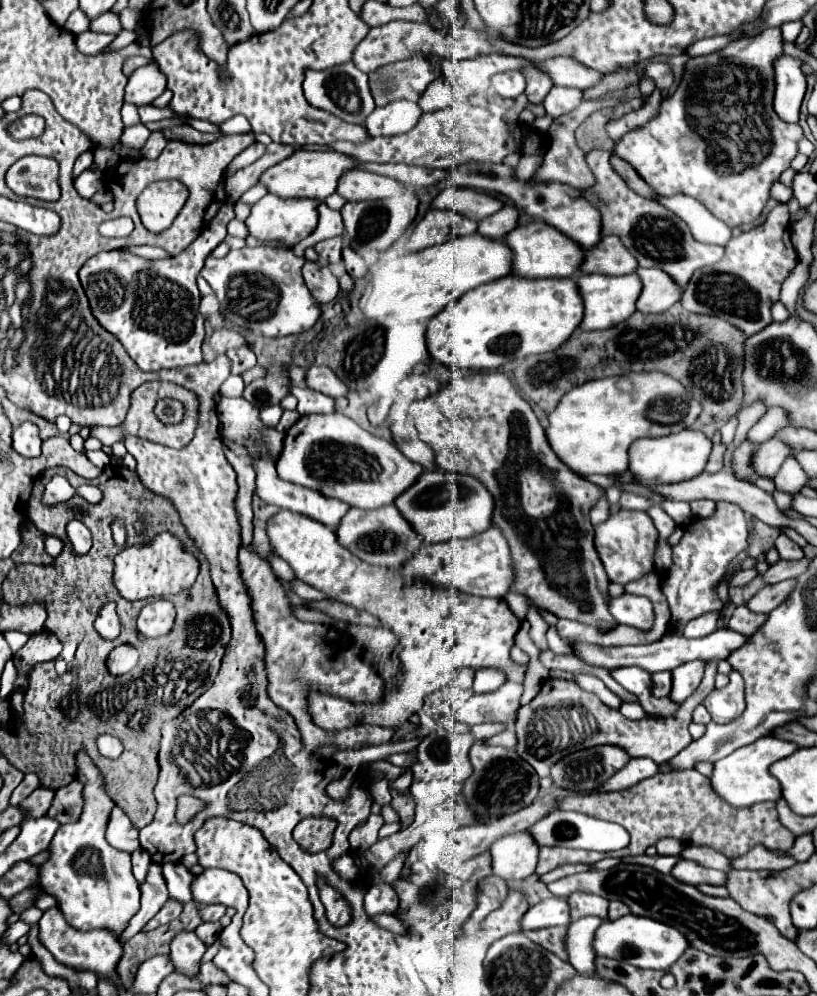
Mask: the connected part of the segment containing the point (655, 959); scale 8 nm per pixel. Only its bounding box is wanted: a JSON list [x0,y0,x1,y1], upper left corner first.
[596,915,690,969]

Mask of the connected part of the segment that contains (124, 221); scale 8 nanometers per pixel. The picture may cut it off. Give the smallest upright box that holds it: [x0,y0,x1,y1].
[98,217,132,237]

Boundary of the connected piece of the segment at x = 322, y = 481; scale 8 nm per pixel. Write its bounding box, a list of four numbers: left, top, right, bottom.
[276,413,424,509]

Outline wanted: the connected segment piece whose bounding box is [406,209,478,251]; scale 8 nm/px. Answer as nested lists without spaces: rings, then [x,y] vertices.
[[[430,209],[424,215],[424,219],[416,225],[406,247],[410,251],[420,251],[420,249],[432,247],[436,243],[444,243],[460,235],[470,235],[476,229],[478,229],[478,223],[474,219],[460,215],[458,211]]]

